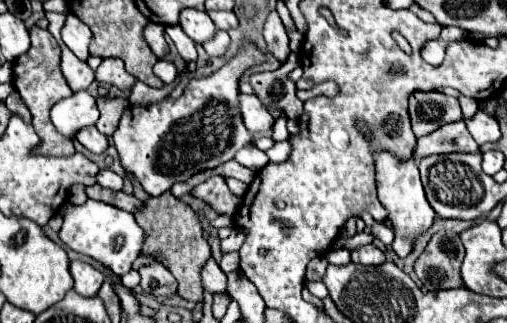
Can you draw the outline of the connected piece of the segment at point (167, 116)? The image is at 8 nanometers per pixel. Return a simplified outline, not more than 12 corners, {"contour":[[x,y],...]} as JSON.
{"contour":[[263,54],[123,112],[113,144],[149,196],[253,140],[237,84]]}

